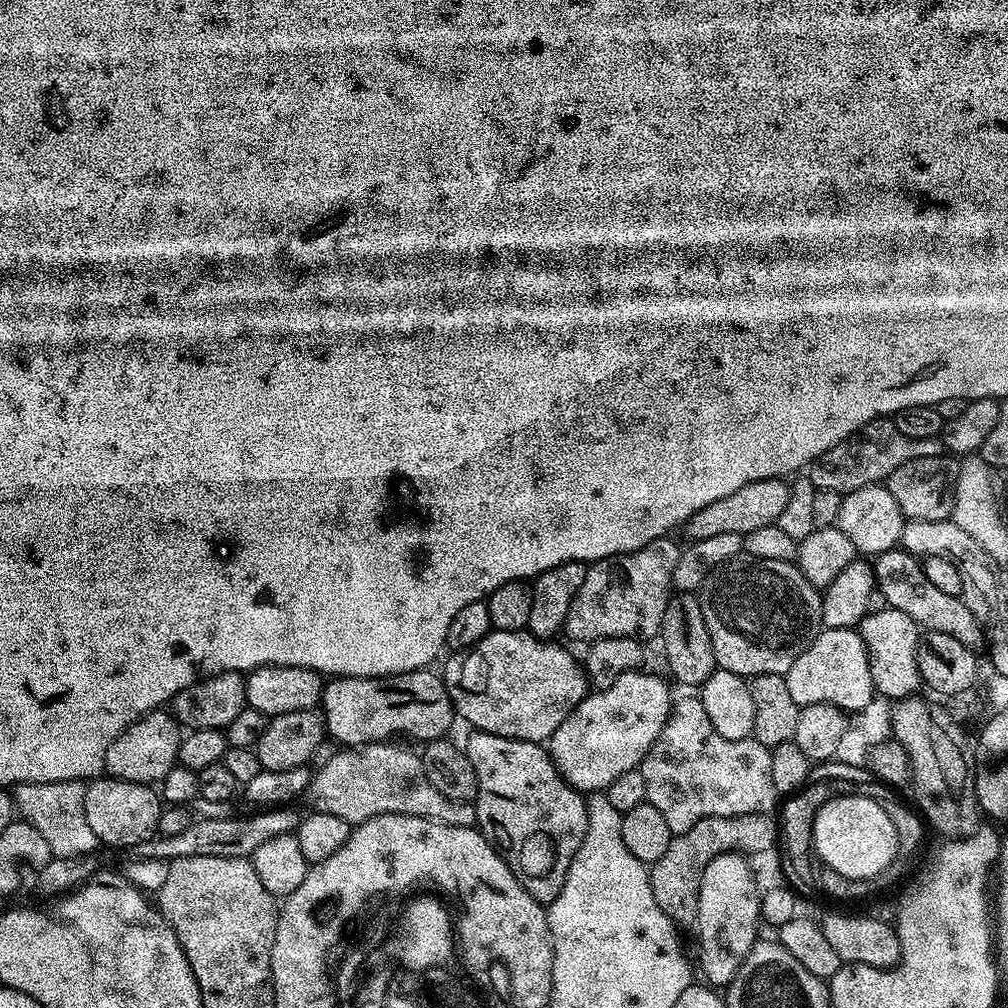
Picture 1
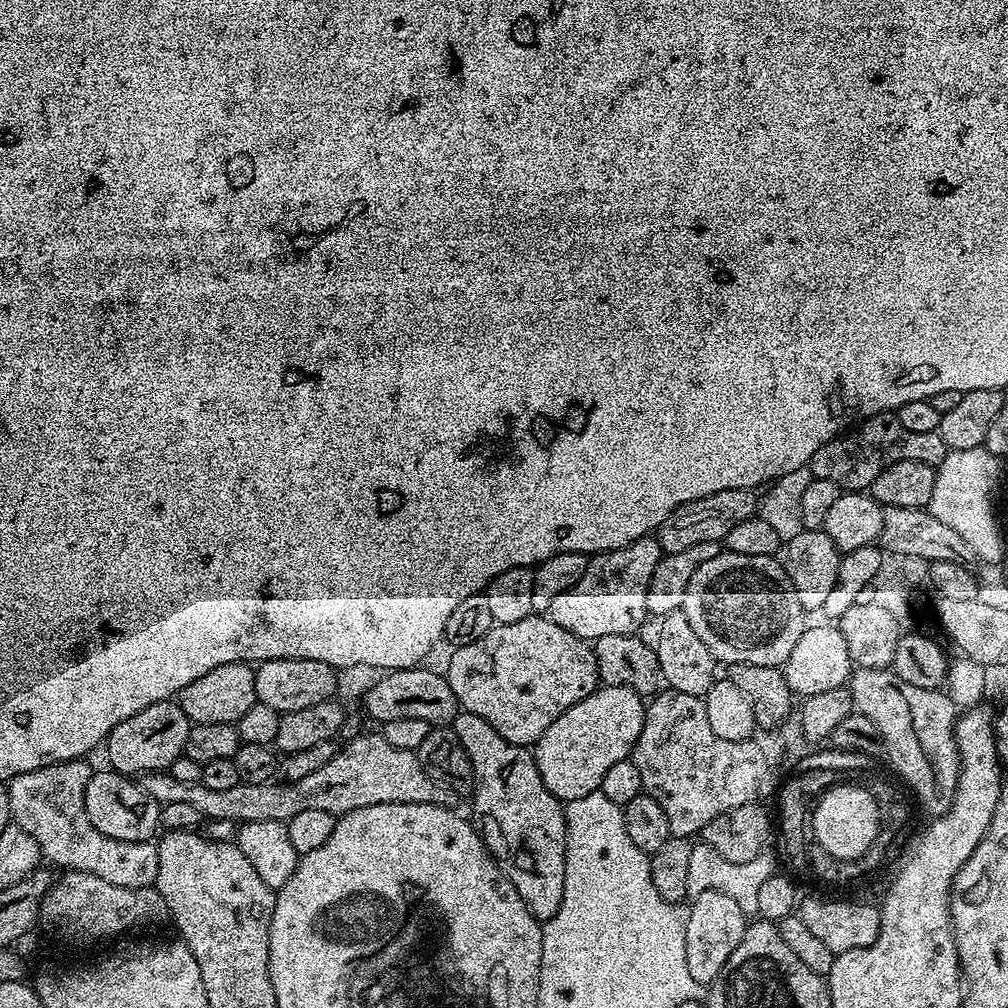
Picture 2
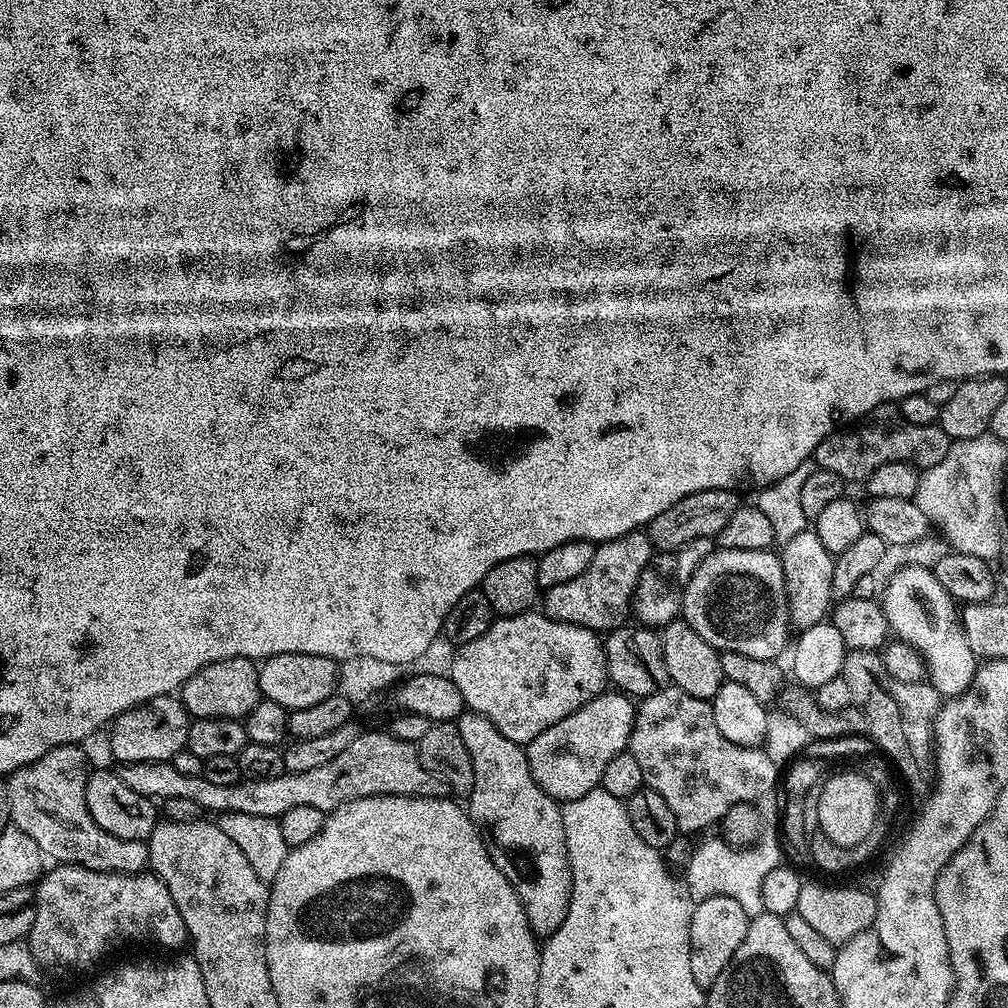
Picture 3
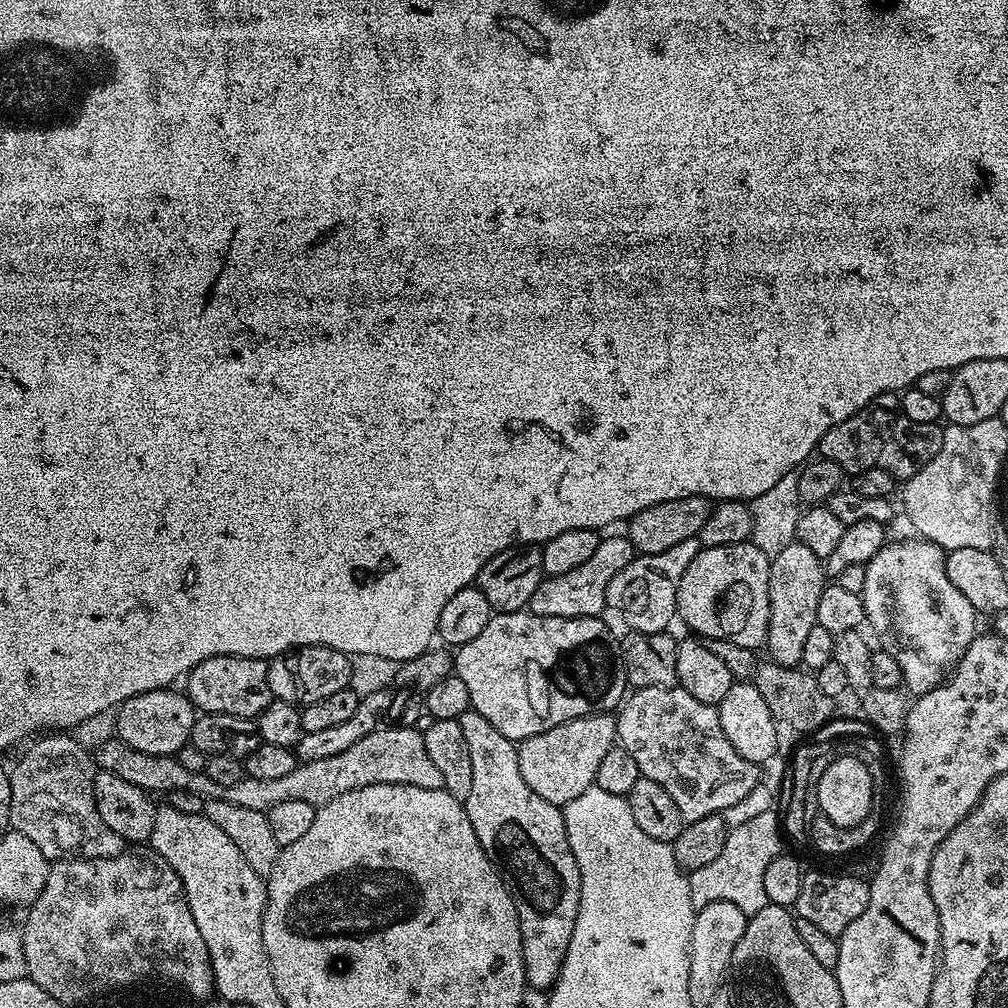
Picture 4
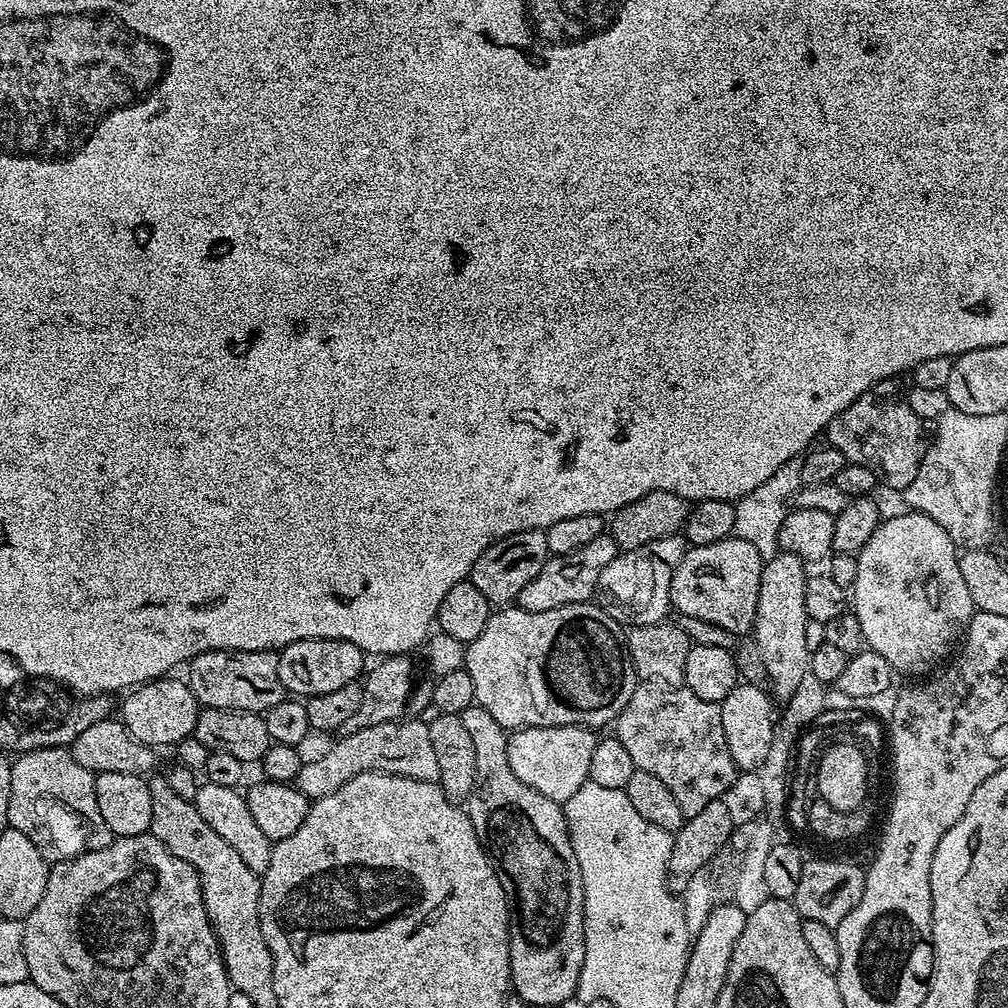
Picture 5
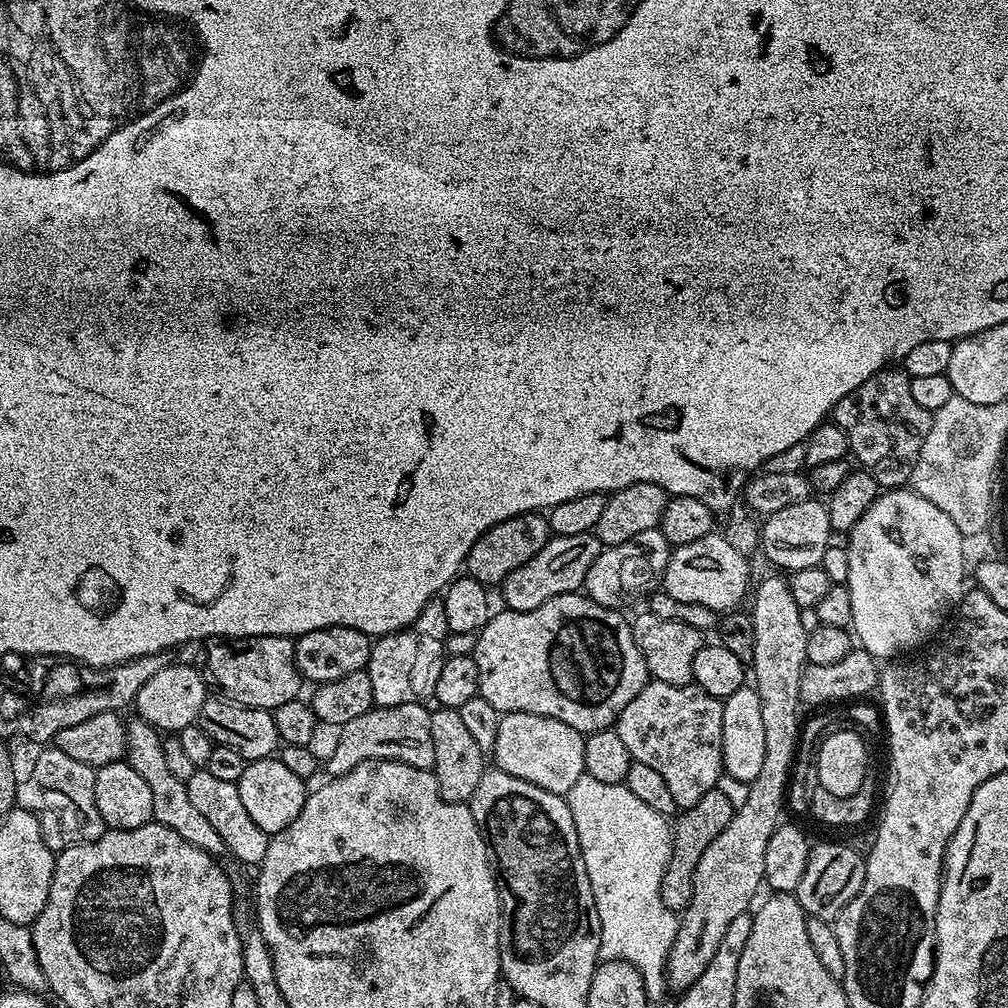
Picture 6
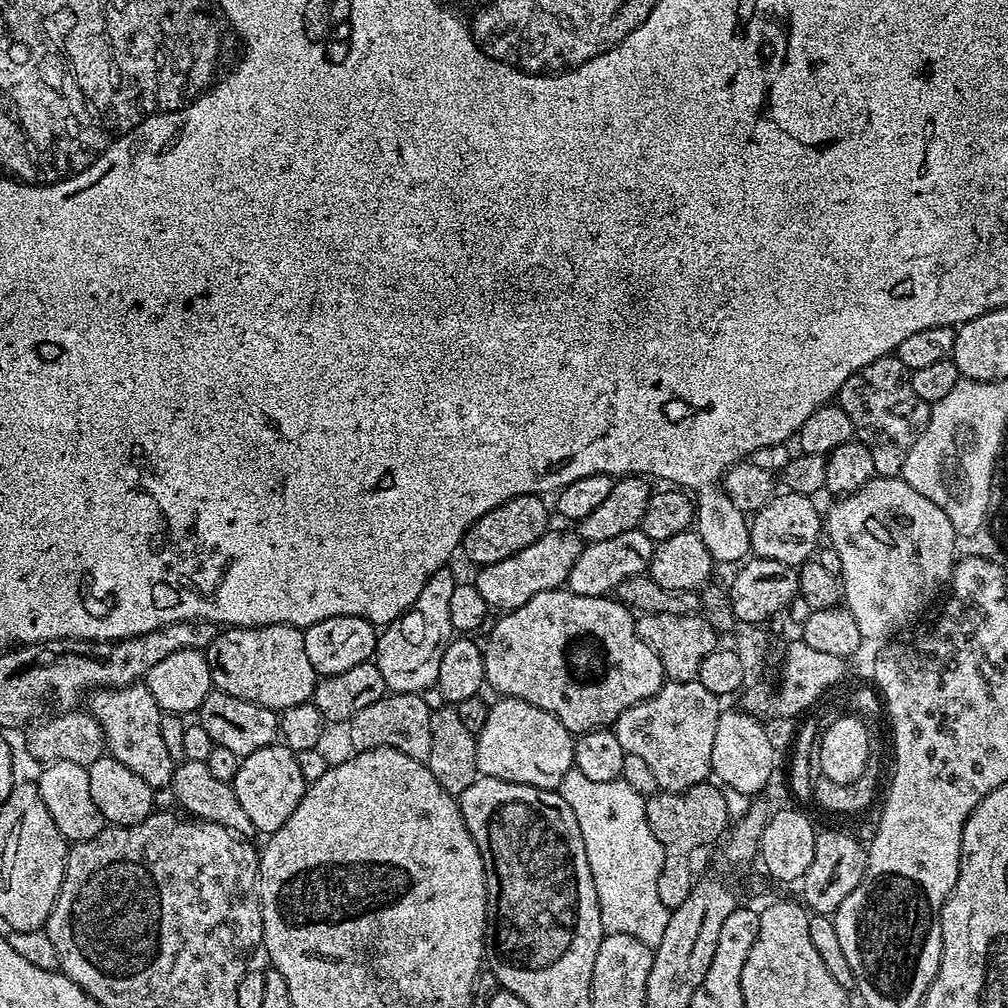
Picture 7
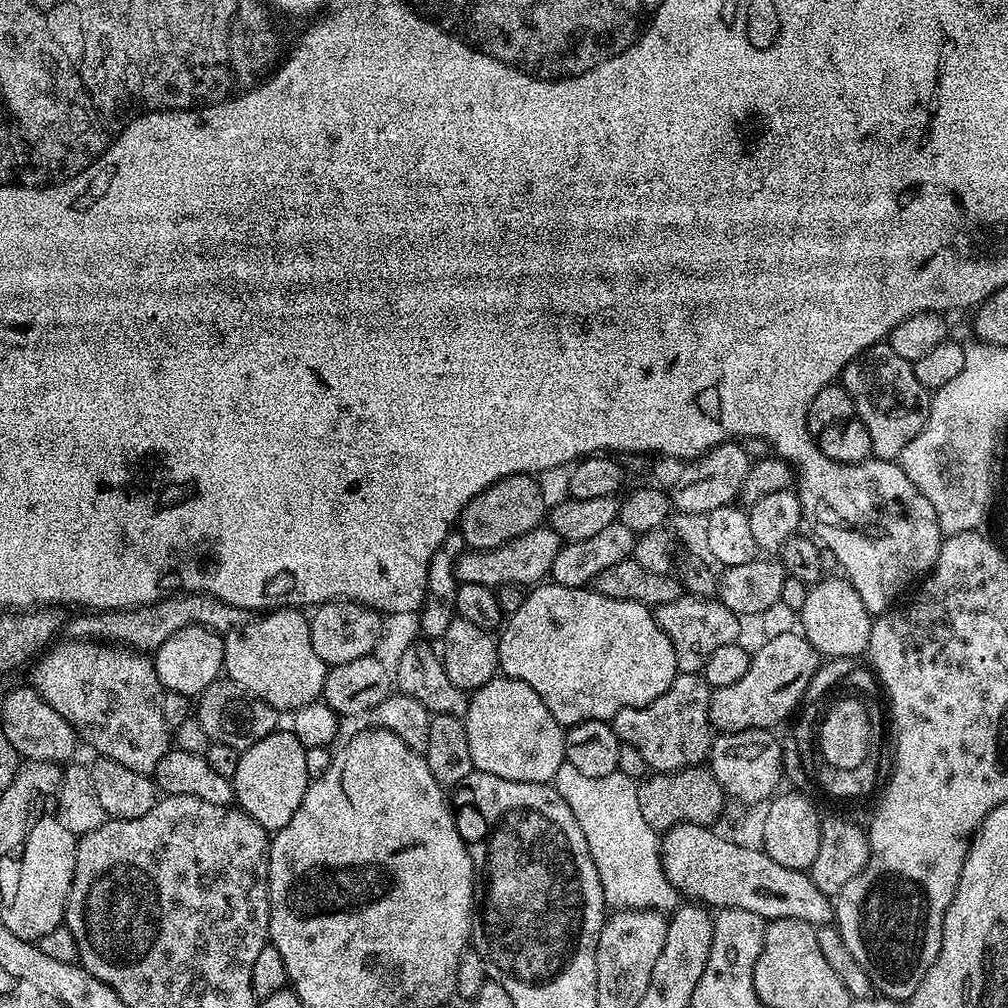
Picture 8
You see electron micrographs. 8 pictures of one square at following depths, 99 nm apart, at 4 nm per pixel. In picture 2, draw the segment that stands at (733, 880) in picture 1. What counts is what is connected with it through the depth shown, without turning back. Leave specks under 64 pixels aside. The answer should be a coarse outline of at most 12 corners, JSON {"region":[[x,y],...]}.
{"region":[[724,893],[687,909],[686,964],[716,983],[742,942],[746,915]]}

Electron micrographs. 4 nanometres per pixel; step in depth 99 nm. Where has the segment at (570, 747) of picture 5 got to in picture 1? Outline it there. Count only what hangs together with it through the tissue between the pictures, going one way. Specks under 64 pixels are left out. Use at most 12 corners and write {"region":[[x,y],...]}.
{"region":[[644,671],[585,696],[547,740],[569,789],[637,771],[674,696]]}

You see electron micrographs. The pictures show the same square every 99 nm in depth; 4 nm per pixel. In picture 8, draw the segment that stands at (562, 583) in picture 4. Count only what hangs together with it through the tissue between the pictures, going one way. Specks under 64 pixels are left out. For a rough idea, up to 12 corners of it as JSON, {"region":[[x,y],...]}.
{"region":[[541,526],[494,550],[465,551],[460,584],[536,586],[560,535]]}

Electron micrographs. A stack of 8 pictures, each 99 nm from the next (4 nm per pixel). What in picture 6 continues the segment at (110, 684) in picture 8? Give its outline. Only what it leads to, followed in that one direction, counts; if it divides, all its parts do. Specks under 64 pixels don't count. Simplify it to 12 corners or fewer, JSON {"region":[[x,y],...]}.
{"region":[[129,719],[126,762],[150,786],[152,820],[223,853],[218,830],[168,769],[162,736]]}

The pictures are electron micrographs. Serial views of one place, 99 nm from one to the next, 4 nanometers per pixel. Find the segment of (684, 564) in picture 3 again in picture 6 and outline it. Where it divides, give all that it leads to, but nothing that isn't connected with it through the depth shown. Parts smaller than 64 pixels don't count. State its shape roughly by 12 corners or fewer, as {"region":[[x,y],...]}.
{"region":[[659,528],[609,544],[583,591],[624,610],[661,587],[672,548]]}

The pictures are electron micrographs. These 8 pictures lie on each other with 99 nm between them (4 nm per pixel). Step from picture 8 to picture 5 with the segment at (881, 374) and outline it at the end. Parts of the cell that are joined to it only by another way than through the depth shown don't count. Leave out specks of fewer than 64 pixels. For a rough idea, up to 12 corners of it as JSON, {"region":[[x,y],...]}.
{"region":[[895,379],[828,423],[827,443],[889,489],[914,482],[930,428]]}

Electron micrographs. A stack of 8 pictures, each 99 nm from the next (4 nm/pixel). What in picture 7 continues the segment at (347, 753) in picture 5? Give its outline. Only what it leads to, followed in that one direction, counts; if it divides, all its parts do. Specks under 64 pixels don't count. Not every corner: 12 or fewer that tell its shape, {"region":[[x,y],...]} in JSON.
{"region":[[393,692],[348,721],[353,749],[427,761],[432,708]]}

